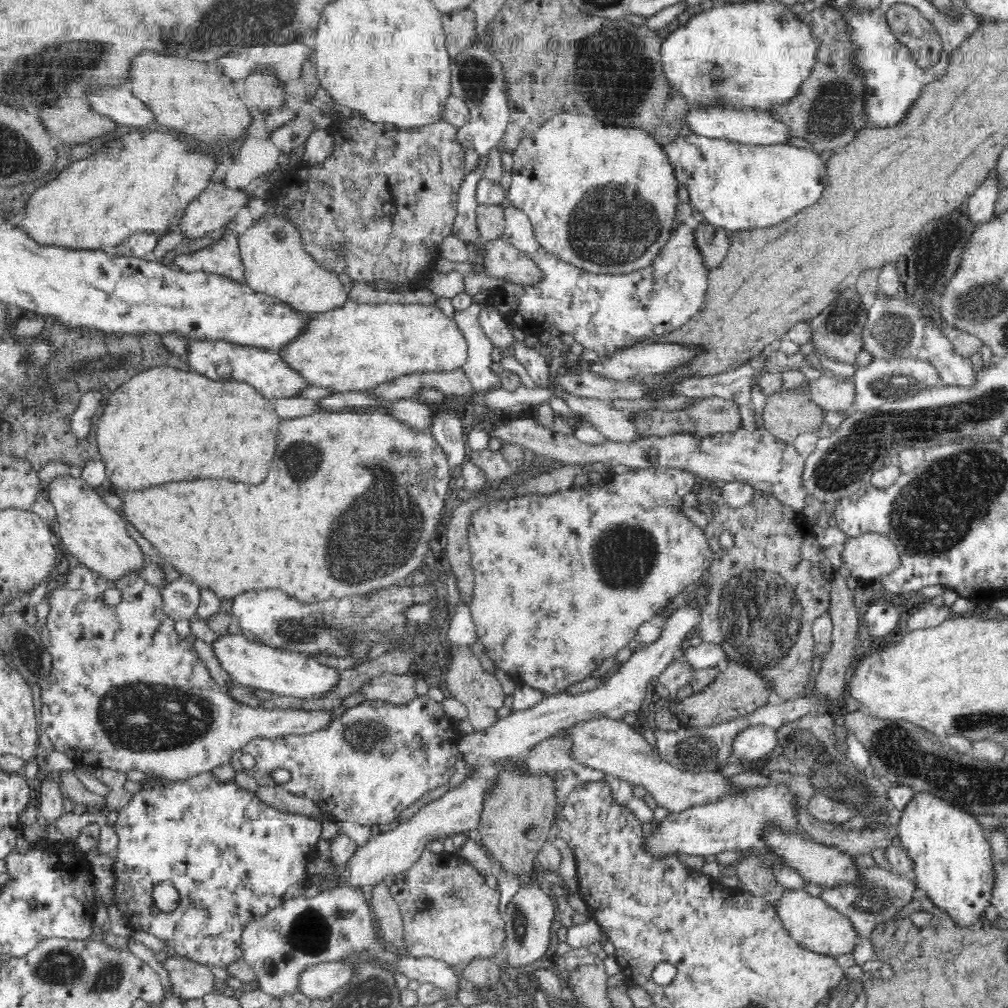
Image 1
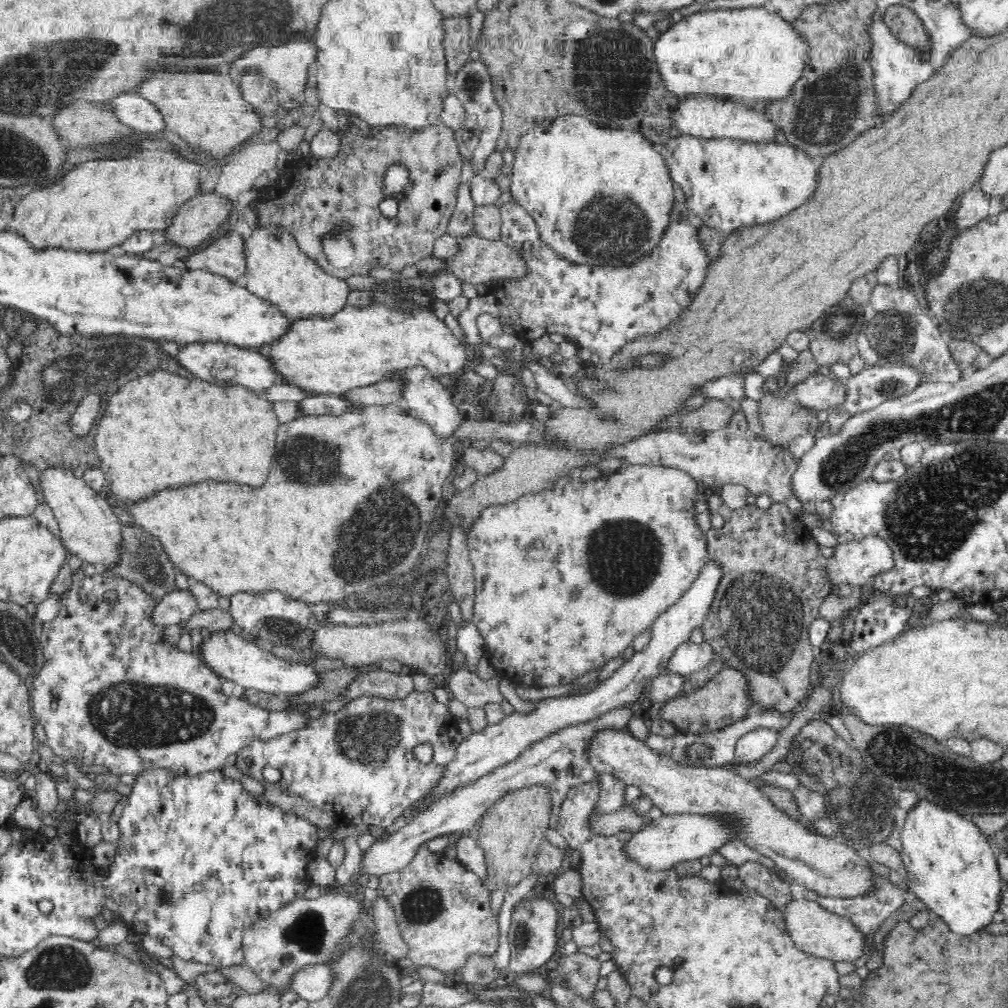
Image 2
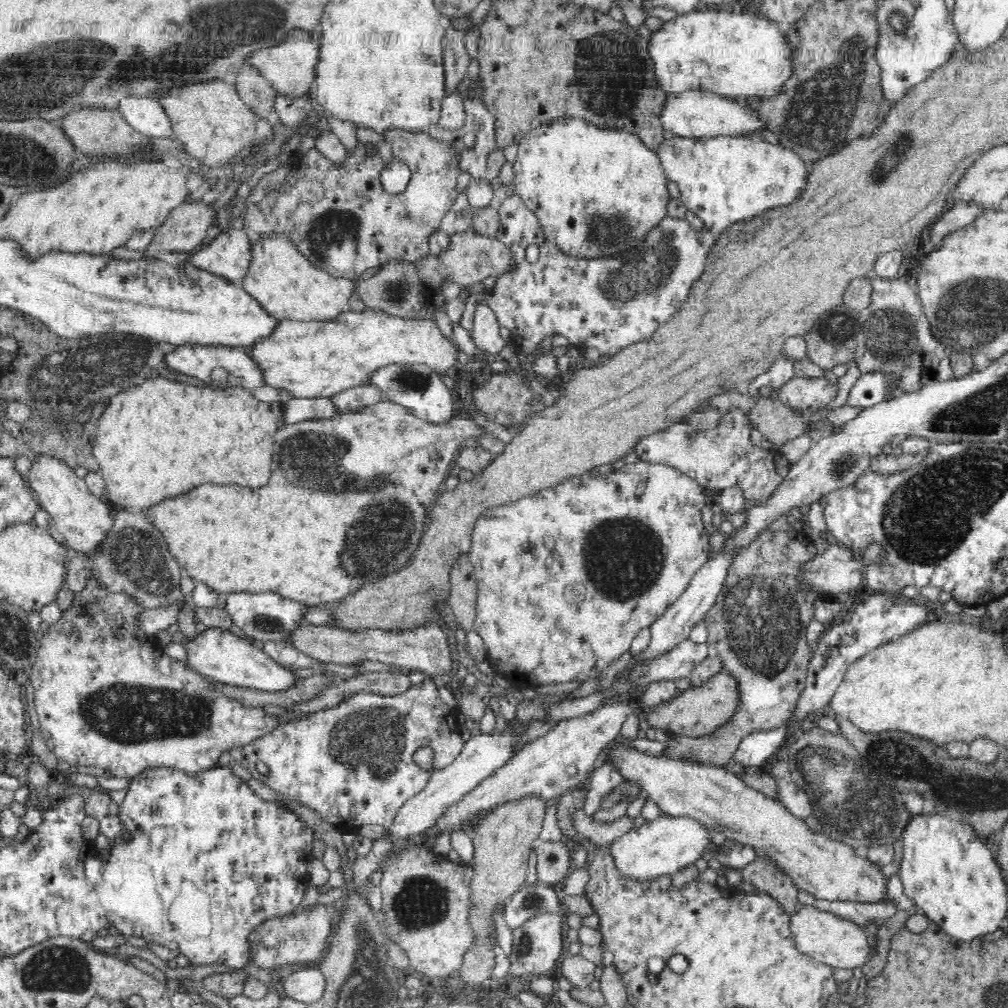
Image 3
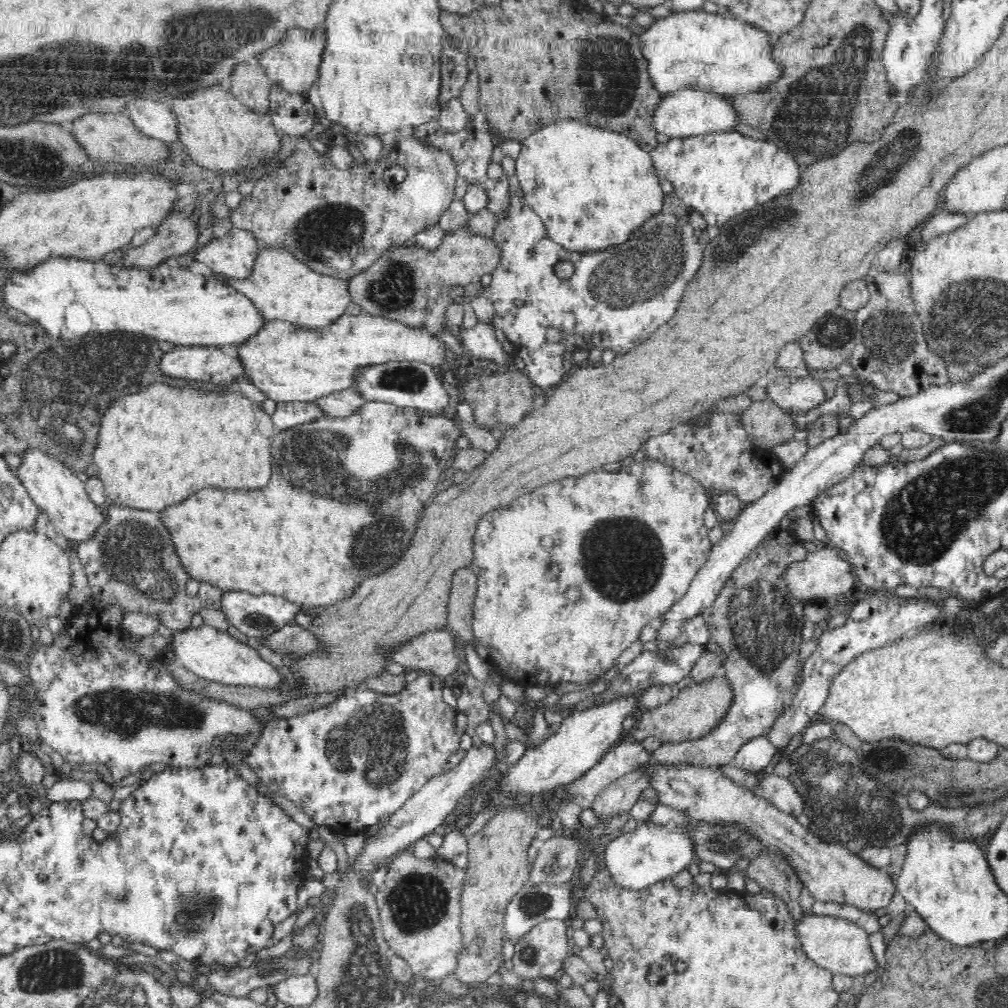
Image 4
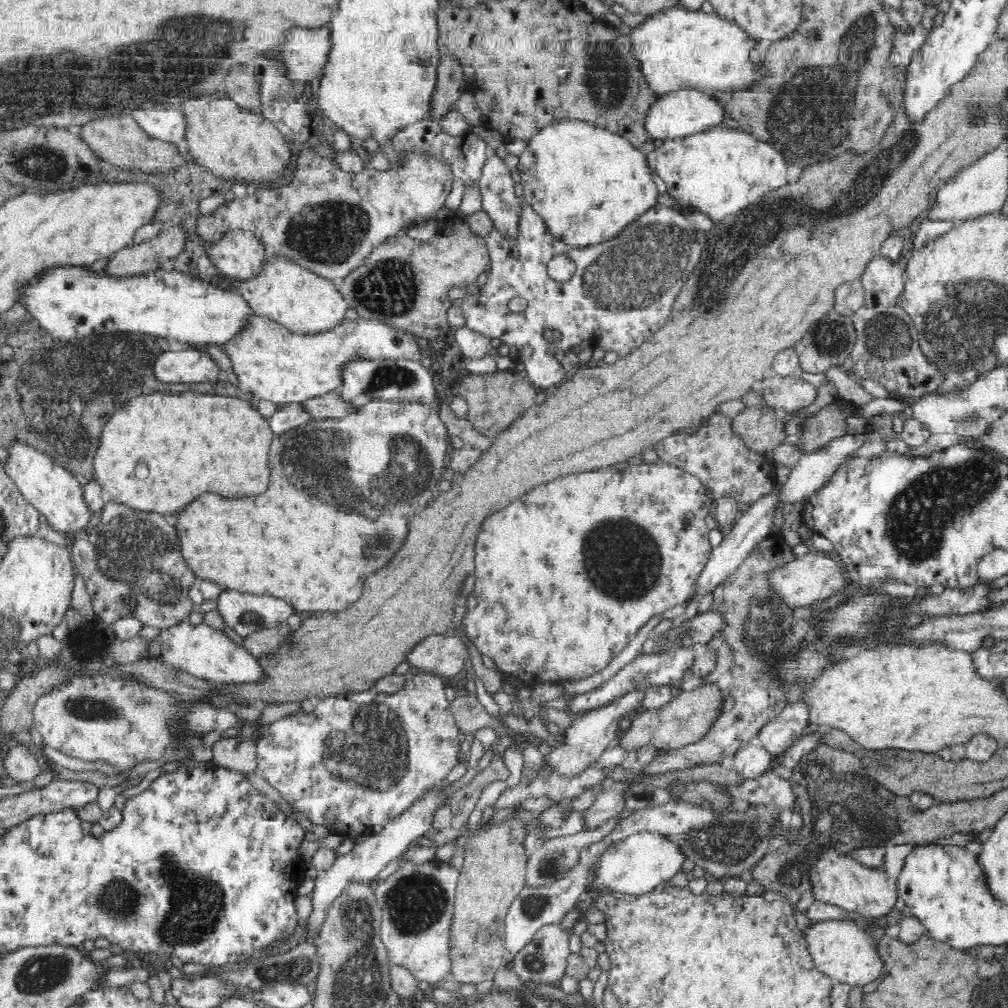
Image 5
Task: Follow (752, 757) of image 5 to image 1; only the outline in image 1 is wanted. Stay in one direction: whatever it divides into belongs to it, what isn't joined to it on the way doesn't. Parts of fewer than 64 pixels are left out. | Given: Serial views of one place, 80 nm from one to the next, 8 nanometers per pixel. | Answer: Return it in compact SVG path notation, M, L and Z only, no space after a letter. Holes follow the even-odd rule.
M748 725L734 735L732 758L756 761L778 745L777 729L770 725Z

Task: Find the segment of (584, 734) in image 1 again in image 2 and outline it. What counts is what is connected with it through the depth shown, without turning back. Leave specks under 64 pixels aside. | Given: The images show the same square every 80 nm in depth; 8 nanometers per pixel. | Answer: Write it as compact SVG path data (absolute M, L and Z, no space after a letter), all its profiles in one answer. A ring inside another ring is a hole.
M626 727L596 730L596 734L588 740L586 759L588 759L590 767L593 767L597 773L610 772L625 784L632 784L632 786L640 788L644 794L651 798L653 804L662 810L664 815L716 813L716 815L726 815L726 817L742 823L744 828L738 834L738 838L758 853L771 858L777 868L785 872L791 882L803 885L815 896L853 897L860 893L866 893L871 885L872 869L870 870L868 861L862 859L855 850L844 843L828 840L824 835L812 834L804 823L782 812L756 785L740 777L727 766L699 768L682 766L651 749L646 741L630 734Z

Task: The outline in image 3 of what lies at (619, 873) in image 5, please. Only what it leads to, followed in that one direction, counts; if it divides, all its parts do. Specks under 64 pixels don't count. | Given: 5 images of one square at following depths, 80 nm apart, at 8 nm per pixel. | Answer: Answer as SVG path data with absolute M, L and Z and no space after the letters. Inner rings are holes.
M660 814L655 820L640 822L632 832L616 838L610 846L610 851L614 853L614 861L624 875L645 881L660 875L672 875L696 862L719 840L720 836L702 821L689 816Z

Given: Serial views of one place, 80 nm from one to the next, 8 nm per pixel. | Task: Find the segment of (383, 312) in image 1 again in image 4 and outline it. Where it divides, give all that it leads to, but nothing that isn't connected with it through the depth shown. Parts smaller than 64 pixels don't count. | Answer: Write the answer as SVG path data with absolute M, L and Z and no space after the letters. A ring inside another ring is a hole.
M363 311L357 316L344 313L329 325L313 329L312 327L298 327L282 319L270 319L256 336L234 347L234 350L242 357L246 373L252 377L252 384L258 387L266 398L276 402L316 401L333 392L353 388L360 370L386 364L386 362L402 360L423 362L435 367L441 373L447 367L446 364L450 367L451 363L447 345L442 343L439 335L430 333L426 327L416 327L416 325L410 327L400 321L390 320L390 317L372 315Z

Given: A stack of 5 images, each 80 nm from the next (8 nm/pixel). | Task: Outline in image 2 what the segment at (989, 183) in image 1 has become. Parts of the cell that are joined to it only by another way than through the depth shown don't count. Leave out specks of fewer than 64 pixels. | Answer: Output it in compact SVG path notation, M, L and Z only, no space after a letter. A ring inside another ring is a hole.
M973 188L960 200L960 207L955 213L954 224L959 230L968 229L990 216L990 193L984 189Z

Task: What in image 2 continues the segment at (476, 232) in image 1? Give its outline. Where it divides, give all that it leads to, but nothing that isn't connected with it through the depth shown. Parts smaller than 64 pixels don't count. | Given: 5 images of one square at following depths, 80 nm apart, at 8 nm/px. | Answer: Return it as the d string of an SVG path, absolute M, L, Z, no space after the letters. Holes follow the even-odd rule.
M462 183L458 187L458 196L456 208L448 222L447 234L453 237L472 236L475 232L474 214L476 204L470 196L470 185Z

